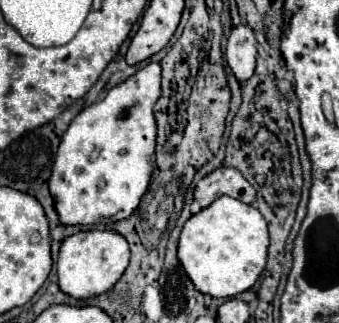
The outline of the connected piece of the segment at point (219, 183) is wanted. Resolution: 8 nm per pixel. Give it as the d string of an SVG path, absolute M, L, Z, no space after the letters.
M220 166L204 176L194 188L194 198L200 202L202 208L210 206L216 198L224 194L242 200L244 204L252 204L256 200L256 190L250 186L250 182L236 168L226 166Z

